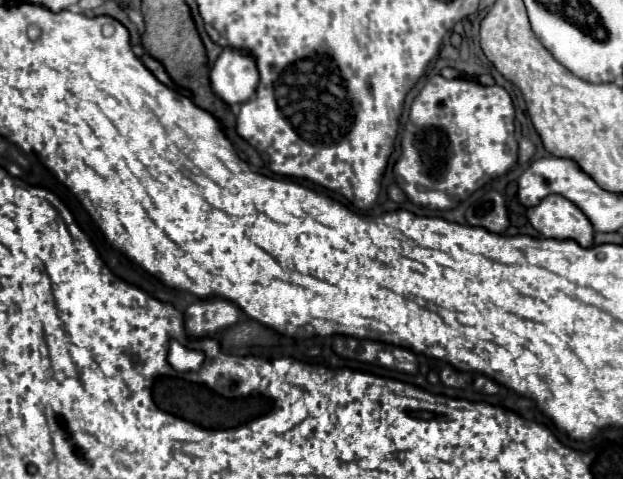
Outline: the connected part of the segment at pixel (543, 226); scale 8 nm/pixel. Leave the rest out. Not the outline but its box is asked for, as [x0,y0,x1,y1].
[527,194,593,248]

